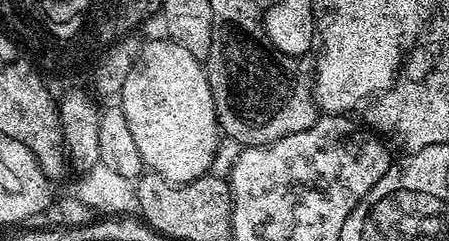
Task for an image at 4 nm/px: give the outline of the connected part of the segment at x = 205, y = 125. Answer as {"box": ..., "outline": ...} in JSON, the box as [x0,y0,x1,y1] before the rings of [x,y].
{"box":[119,39,219,183],"outline":[[[168,39],[162,41],[148,41],[146,40],[141,47],[141,54],[137,58],[137,62],[131,67],[131,71],[127,75],[127,79],[123,83],[119,94],[119,104],[123,115],[127,115],[127,127],[131,129],[131,136],[135,139],[136,146],[139,147],[139,155],[143,157],[143,163],[146,170],[151,173],[158,173],[163,179],[168,181],[176,181],[184,183],[187,181],[194,181],[200,177],[206,176],[211,167],[211,159],[217,150],[217,142],[219,140],[219,126],[217,123],[217,108],[213,102],[211,95],[211,87],[209,86],[209,76],[205,74],[205,67],[202,62],[195,59],[195,55],[191,55],[191,51],[187,51],[183,47],[179,47],[179,43]]]}

